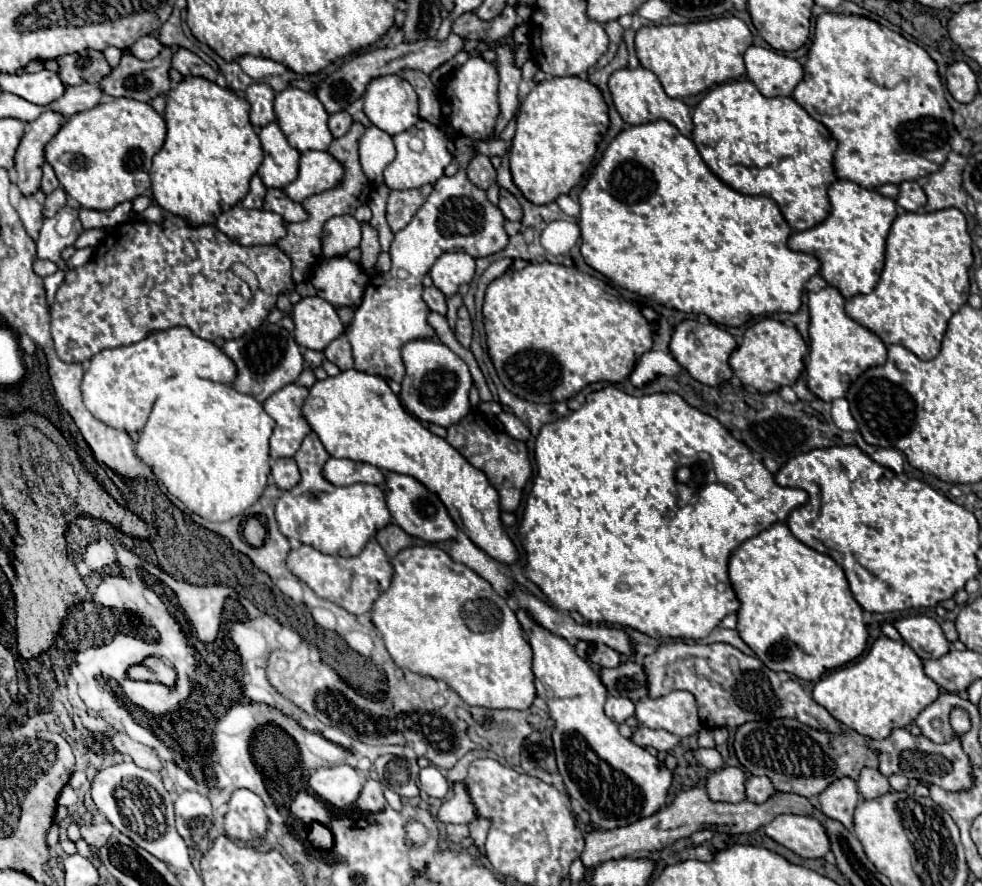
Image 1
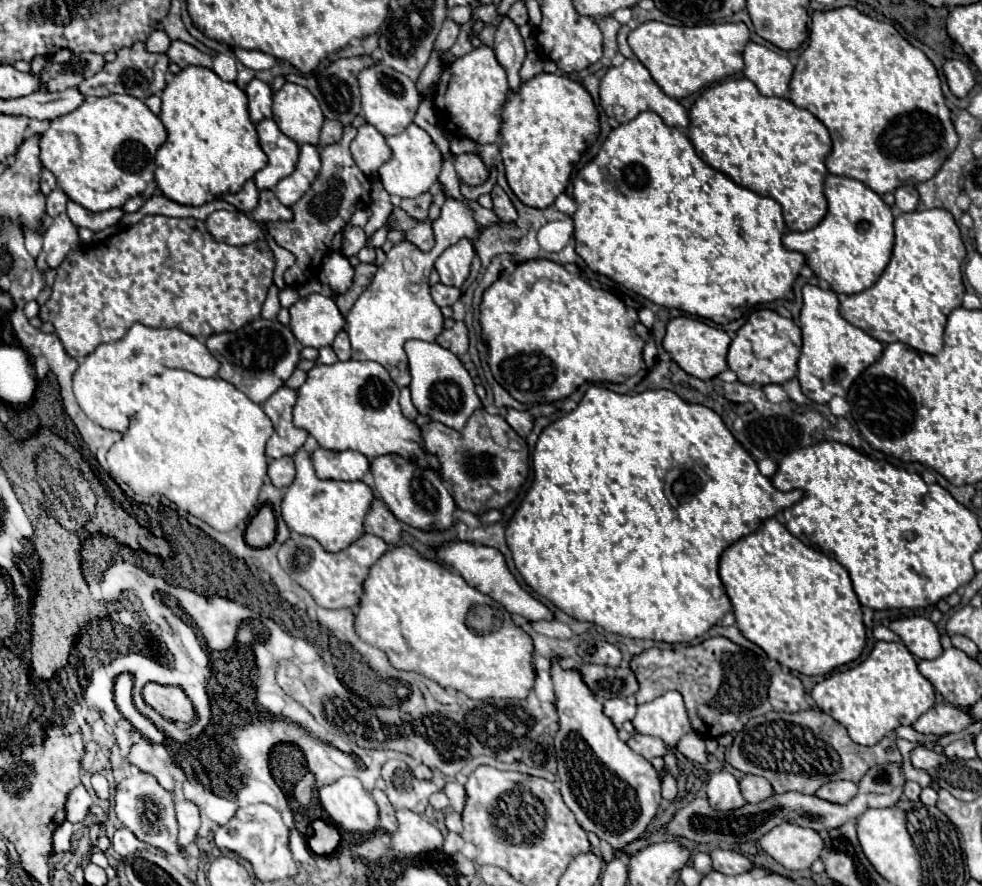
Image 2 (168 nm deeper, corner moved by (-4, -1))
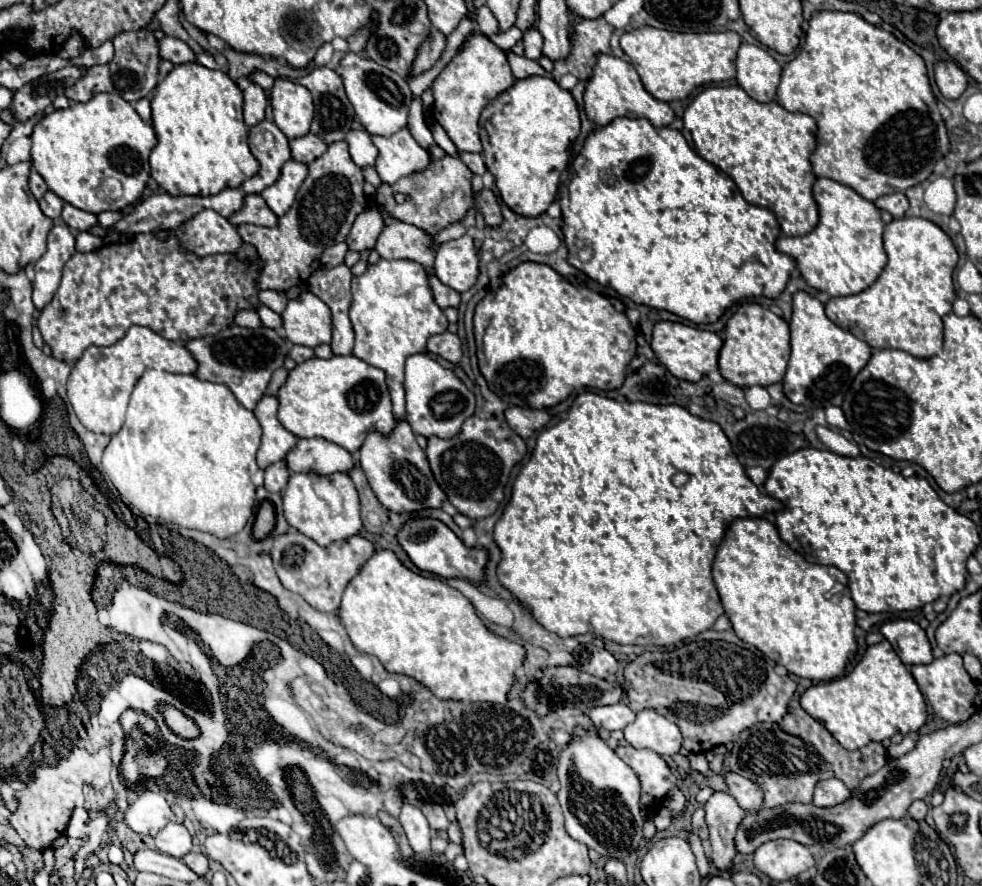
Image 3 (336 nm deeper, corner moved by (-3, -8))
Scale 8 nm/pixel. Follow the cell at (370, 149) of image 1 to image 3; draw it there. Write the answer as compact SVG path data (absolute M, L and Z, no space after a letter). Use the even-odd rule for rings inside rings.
M350 131L344 139L348 143L350 149L350 157L358 167L366 167L366 165L374 165L378 149L374 147L374 143L370 141L370 133L368 131Z

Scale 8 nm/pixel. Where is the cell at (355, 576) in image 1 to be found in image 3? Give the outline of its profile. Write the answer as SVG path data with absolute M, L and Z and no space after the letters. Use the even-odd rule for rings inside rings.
M290 527L282 537L274 539L272 563L280 583L288 591L304 597L312 607L330 613L340 607L344 587L360 571L360 567L372 553L374 553L372 543L360 535L334 541L328 547L320 547L312 539Z

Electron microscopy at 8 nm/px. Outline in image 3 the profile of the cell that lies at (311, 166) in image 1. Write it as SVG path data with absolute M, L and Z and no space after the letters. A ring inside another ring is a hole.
M290 159L282 165L278 181L260 193L260 197L274 211L274 215L282 217L290 209L290 205L294 203L296 191L306 179L306 175L308 175L308 167L298 161Z

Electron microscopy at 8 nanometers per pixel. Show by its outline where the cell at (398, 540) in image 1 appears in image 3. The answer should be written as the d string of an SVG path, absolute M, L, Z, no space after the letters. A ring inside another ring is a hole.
M354 465L354 469L348 471L350 479L354 481L358 493L360 493L360 503L362 503L362 515L364 517L364 529L372 531L372 533L382 533L382 525L388 523L388 515L384 505L376 499L376 495L372 493L366 475L362 473L362 469L358 465Z

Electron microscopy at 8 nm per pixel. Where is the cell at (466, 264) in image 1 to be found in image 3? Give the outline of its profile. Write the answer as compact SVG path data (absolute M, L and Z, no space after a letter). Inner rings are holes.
M462 235L460 239L452 239L440 245L434 261L434 271L444 285L464 293L476 283L480 275L478 263L480 259L474 247L474 239L470 235Z

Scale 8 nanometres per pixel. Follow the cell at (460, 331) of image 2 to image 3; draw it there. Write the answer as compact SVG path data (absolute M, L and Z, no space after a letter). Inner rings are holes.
M450 331L432 335L428 339L428 351L450 361L450 363L458 363L462 359L462 343L460 343L458 335L454 335Z

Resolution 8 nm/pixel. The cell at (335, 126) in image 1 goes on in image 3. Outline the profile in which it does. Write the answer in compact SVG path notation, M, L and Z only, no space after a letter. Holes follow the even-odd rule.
M308 133L306 137L296 137L296 139L290 141L292 159L298 161L298 163L306 163L306 165L310 161L314 161L316 157L320 157L326 149L328 149L328 145L320 137L316 137L312 133Z

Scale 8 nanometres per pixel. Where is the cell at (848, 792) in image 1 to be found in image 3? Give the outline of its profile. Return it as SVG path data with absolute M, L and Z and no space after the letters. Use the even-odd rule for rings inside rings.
M826 779L816 785L814 791L814 805L816 807L834 807L844 803L850 797L850 789L838 779Z

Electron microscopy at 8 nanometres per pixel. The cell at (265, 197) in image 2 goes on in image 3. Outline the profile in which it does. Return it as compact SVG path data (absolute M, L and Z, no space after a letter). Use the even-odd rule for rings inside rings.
M246 195L242 209L238 213L232 213L228 221L232 225L252 223L252 225L262 225L262 227L274 227L278 223L278 217L268 209L268 205L264 203L260 195Z

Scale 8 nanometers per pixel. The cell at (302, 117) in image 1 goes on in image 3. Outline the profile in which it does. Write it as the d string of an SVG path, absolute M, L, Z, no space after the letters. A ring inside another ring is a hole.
M278 77L270 89L270 105L274 111L274 123L288 139L308 135L314 105L310 91L304 85Z

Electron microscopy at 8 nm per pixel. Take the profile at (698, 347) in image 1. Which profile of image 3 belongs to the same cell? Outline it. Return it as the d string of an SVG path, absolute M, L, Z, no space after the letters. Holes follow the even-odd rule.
M658 321L652 331L652 351L656 353L658 361L678 379L686 381L700 381L708 371L718 369L718 351L722 347L722 339L704 329L696 329L684 323L674 321Z

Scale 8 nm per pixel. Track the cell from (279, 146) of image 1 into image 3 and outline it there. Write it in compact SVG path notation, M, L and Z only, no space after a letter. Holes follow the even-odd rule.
M260 121L258 125L250 127L248 145L260 163L260 171L242 183L242 191L262 193L278 179L280 167L290 159L288 139L272 121Z

